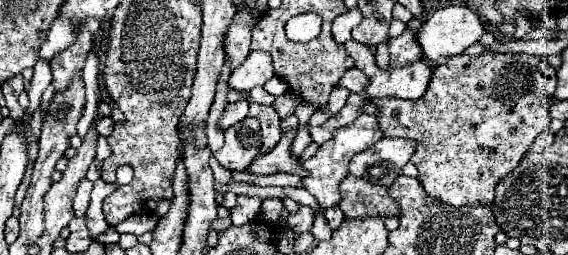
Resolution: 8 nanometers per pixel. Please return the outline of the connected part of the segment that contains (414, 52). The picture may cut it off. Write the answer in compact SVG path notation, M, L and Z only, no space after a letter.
M405 28L405 32L401 36L389 40L387 46L389 46L389 52L391 52L391 66L393 68L421 60L423 50L419 48L419 42L417 42L415 36L417 36L415 28Z

